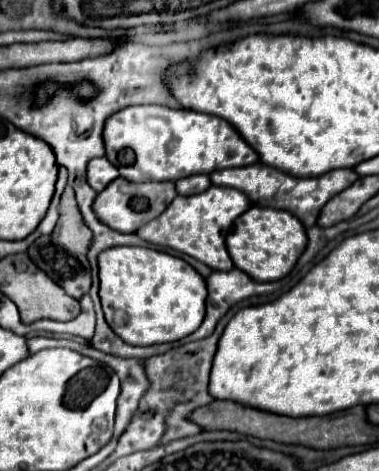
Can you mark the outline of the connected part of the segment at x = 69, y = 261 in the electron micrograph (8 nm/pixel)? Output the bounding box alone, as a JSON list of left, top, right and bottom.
[28,187,92,299]

